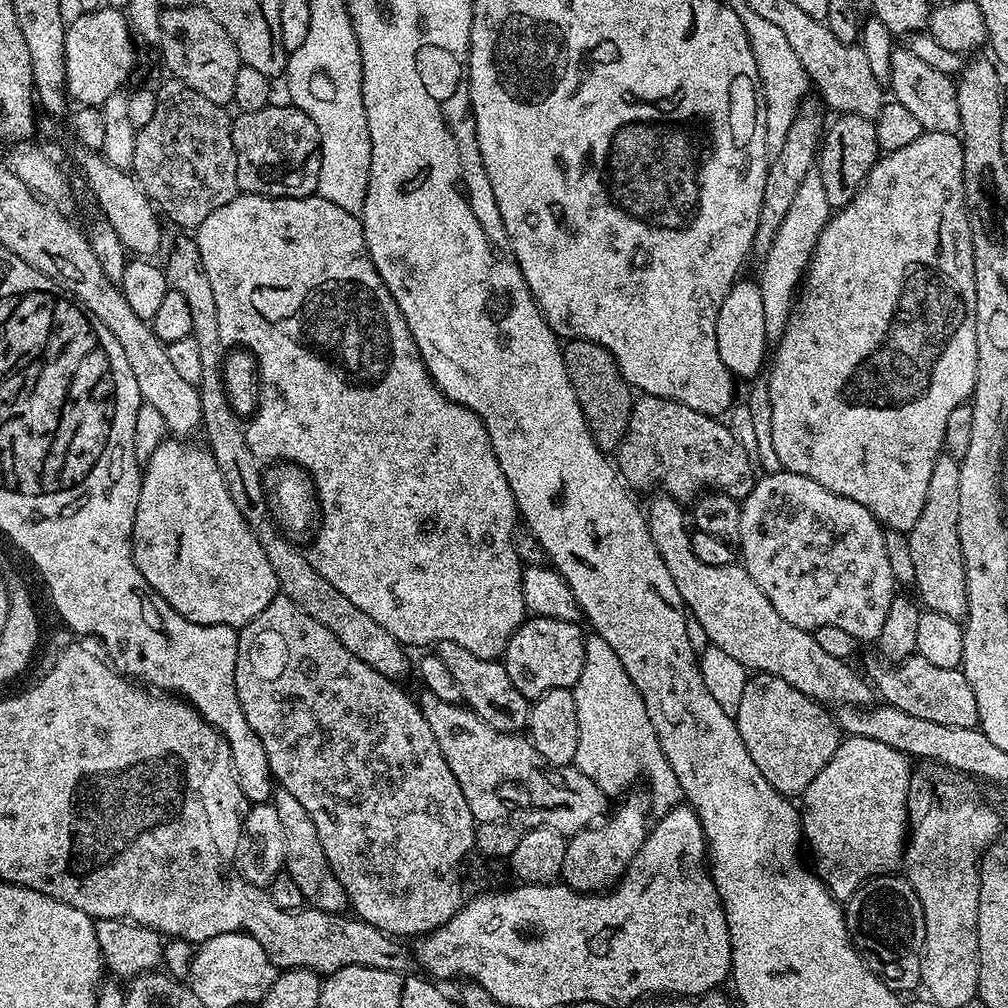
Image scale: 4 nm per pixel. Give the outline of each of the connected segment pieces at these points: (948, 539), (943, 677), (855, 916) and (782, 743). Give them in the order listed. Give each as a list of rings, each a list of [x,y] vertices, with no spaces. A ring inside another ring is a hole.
[[[941,454],[936,459],[930,487],[926,490],[926,506],[922,506],[922,515],[906,535],[910,542],[910,559],[914,562],[914,592],[919,603],[929,612],[963,621],[968,615],[968,598],[962,542],[958,542],[959,469],[960,461],[955,456]]]
[[[873,654],[865,658],[862,672],[883,703],[906,710],[906,714],[914,714],[914,718],[926,718],[929,722],[938,722],[938,726],[974,728],[979,725],[978,698],[974,698],[974,690],[970,690],[970,682],[966,682],[960,668],[933,666],[915,654],[896,663]]]
[[[900,874],[874,876],[843,905],[848,937],[860,957],[882,983],[897,994],[921,987],[920,957],[924,951],[924,907],[910,882]]]
[[[757,672],[749,675],[746,690],[742,694],[742,702],[738,705],[738,714],[734,717],[738,726],[738,734],[742,734],[742,742],[746,746],[746,754],[754,761],[754,766],[762,770],[762,778],[774,786],[784,796],[799,797],[818,778],[822,766],[834,758],[834,750],[838,750],[842,739],[840,726],[836,717],[819,700],[811,700],[802,690],[794,690],[790,682],[782,682],[774,674]]]

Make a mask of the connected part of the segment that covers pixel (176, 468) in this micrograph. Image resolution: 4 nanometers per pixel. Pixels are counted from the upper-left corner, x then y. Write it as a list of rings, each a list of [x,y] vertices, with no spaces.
[[[166,438],[146,458],[140,477],[138,510],[132,527],[132,557],[134,566],[142,570],[142,578],[182,618],[199,624],[221,624],[237,630],[249,624],[278,594],[280,583],[270,566],[258,538],[246,526],[246,518],[234,506],[226,478],[218,470],[207,447],[188,444],[184,438]]]

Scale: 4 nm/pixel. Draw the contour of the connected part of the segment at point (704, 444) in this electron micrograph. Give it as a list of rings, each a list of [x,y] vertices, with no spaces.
[[[641,395],[633,403],[624,441],[614,452],[614,463],[625,485],[632,490],[656,488],[652,490],[659,490],[679,501],[683,501],[684,496],[699,497],[705,490],[724,493],[739,502],[743,501],[756,484],[758,472],[749,449],[747,452],[743,442],[722,421],[723,419],[708,416],[704,412],[690,410],[690,406],[682,406],[682,402]]]

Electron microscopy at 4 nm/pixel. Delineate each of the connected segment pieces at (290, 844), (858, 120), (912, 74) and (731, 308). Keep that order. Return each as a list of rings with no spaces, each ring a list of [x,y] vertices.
[[[285,788],[275,789],[274,803],[285,835],[284,872],[294,878],[298,890],[302,890],[307,907],[333,914],[343,913],[349,907],[348,895],[346,890],[342,890],[342,882],[334,878],[332,867],[326,862],[326,854],[322,854],[322,842],[318,842],[318,829],[314,827],[310,814],[306,814],[298,798],[294,798],[294,794]]]
[[[845,112],[835,117],[836,121],[827,125],[824,139],[818,153],[818,183],[826,190],[826,202],[835,210],[844,208],[858,194],[866,182],[870,170],[882,153],[878,146],[876,125],[869,117]]]
[[[907,46],[897,47],[893,51],[890,92],[899,104],[906,106],[906,110],[914,114],[914,118],[918,118],[923,131],[959,133],[960,115],[953,77],[942,74],[942,70],[934,70],[930,62],[922,62],[922,58],[917,58]]]
[[[737,279],[732,289],[726,294],[722,306],[718,310],[716,337],[718,338],[718,354],[722,354],[722,362],[731,370],[733,377],[741,381],[751,381],[766,364],[766,353],[770,345],[766,338],[766,313],[762,311],[762,294],[759,283],[755,279]]]

